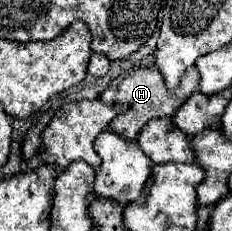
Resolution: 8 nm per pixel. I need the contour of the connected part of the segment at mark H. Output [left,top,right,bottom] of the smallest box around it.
[110,66,200,140]

